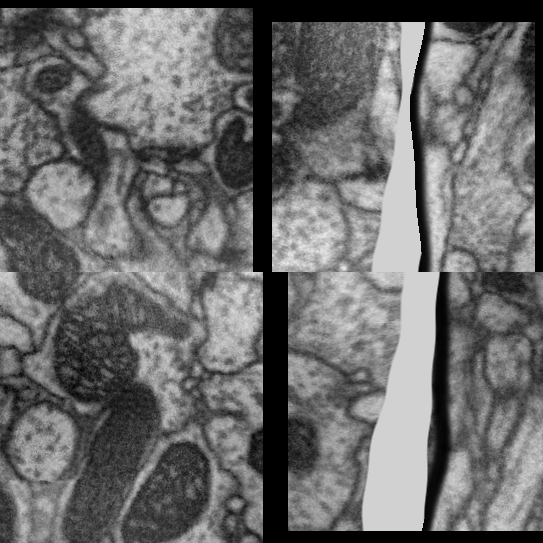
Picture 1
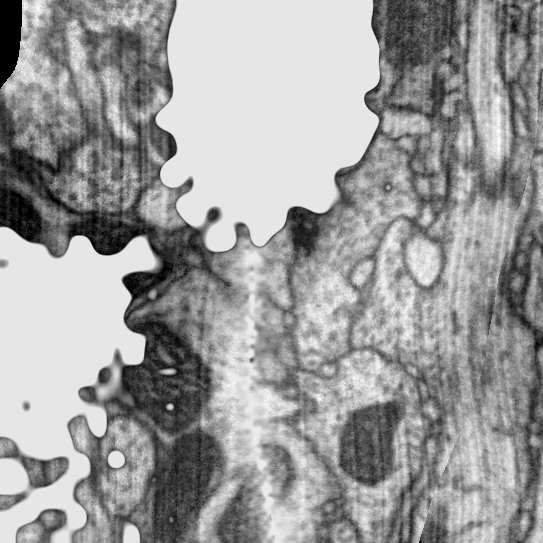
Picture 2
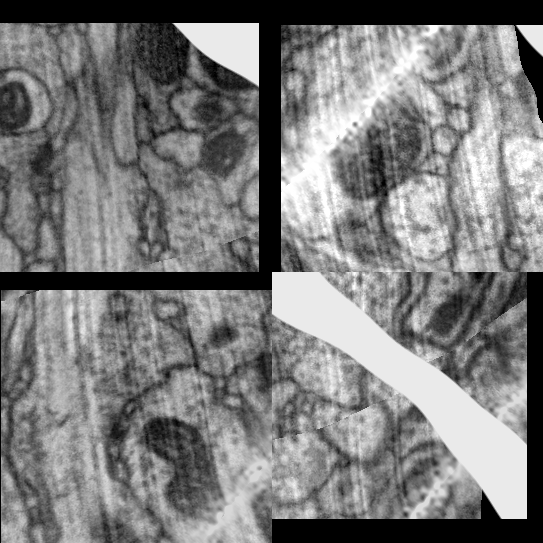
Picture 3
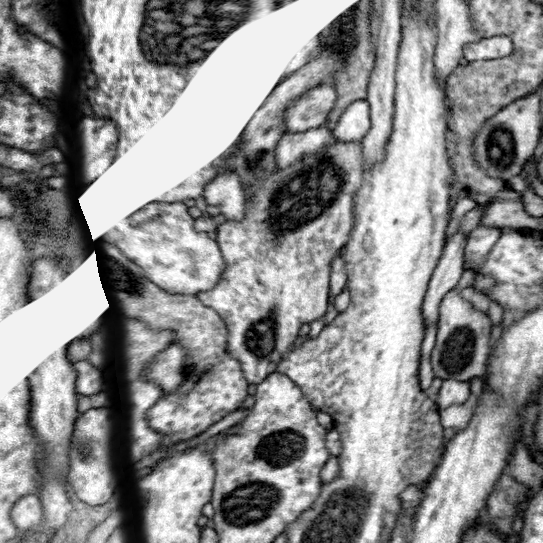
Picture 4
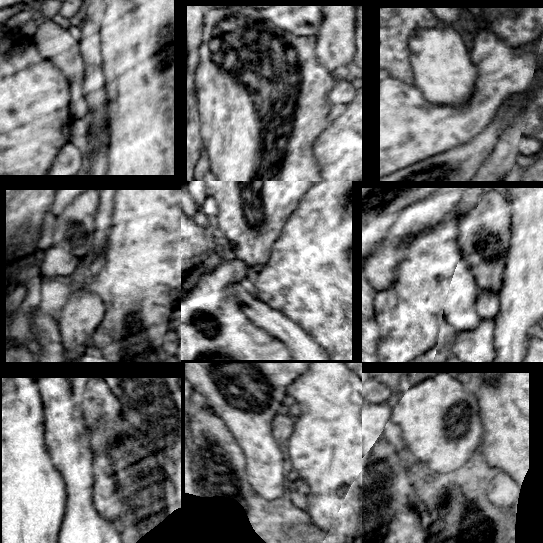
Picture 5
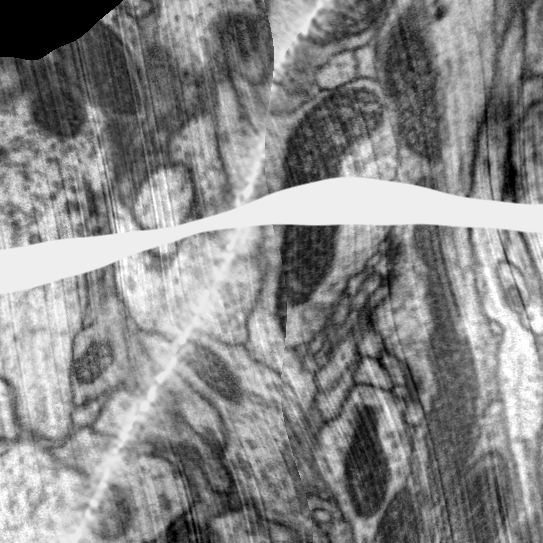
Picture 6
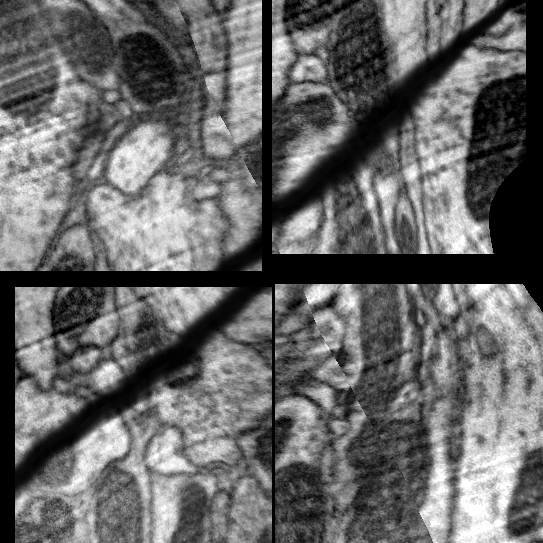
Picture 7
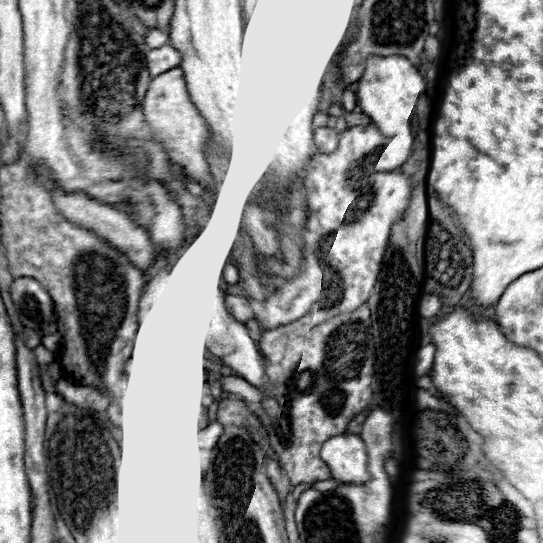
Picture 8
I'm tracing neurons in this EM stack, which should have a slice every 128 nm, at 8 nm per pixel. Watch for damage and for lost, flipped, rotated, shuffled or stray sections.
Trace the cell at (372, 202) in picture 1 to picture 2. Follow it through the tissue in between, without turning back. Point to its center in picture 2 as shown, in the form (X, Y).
(395, 123)

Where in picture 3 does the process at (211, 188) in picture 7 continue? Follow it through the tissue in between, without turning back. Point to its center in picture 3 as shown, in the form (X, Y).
(302, 424)

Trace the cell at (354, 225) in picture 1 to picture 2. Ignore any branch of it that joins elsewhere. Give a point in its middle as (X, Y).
(423, 185)

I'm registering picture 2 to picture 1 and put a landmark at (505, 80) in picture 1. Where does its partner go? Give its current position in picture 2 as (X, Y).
(536, 42)

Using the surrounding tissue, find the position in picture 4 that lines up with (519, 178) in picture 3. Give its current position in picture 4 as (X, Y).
(0, 418)

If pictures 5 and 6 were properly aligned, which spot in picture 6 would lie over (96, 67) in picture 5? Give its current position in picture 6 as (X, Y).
(493, 127)

